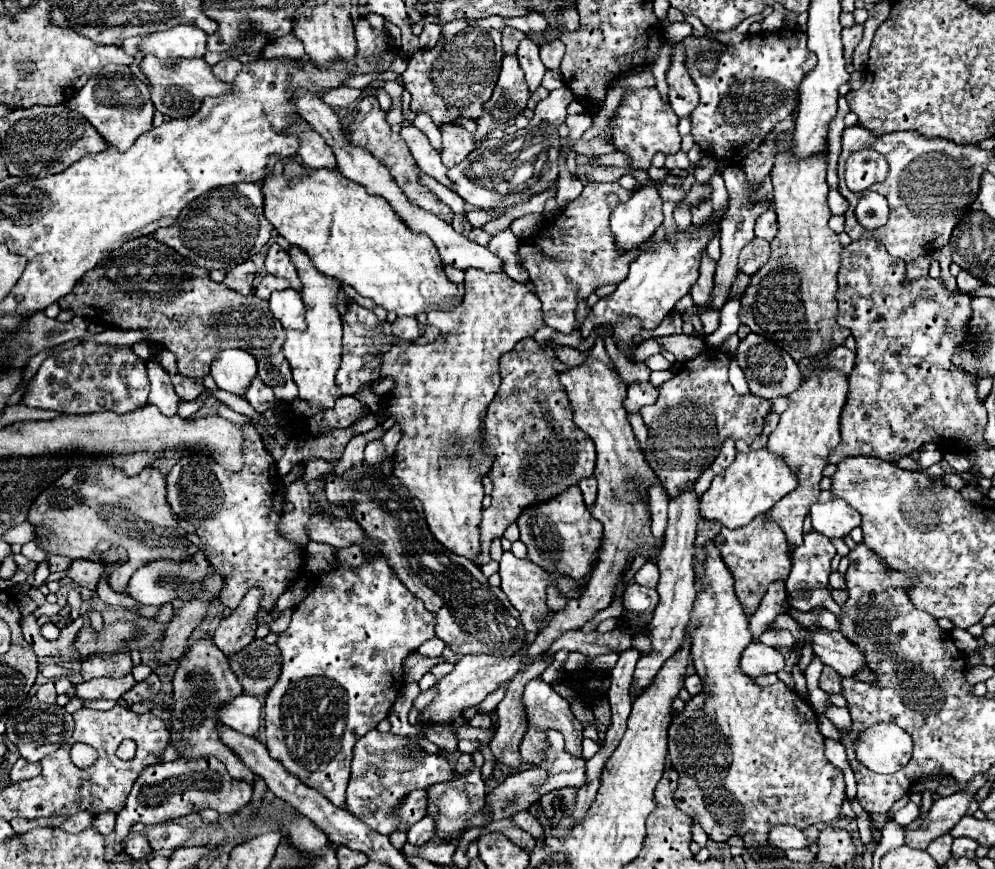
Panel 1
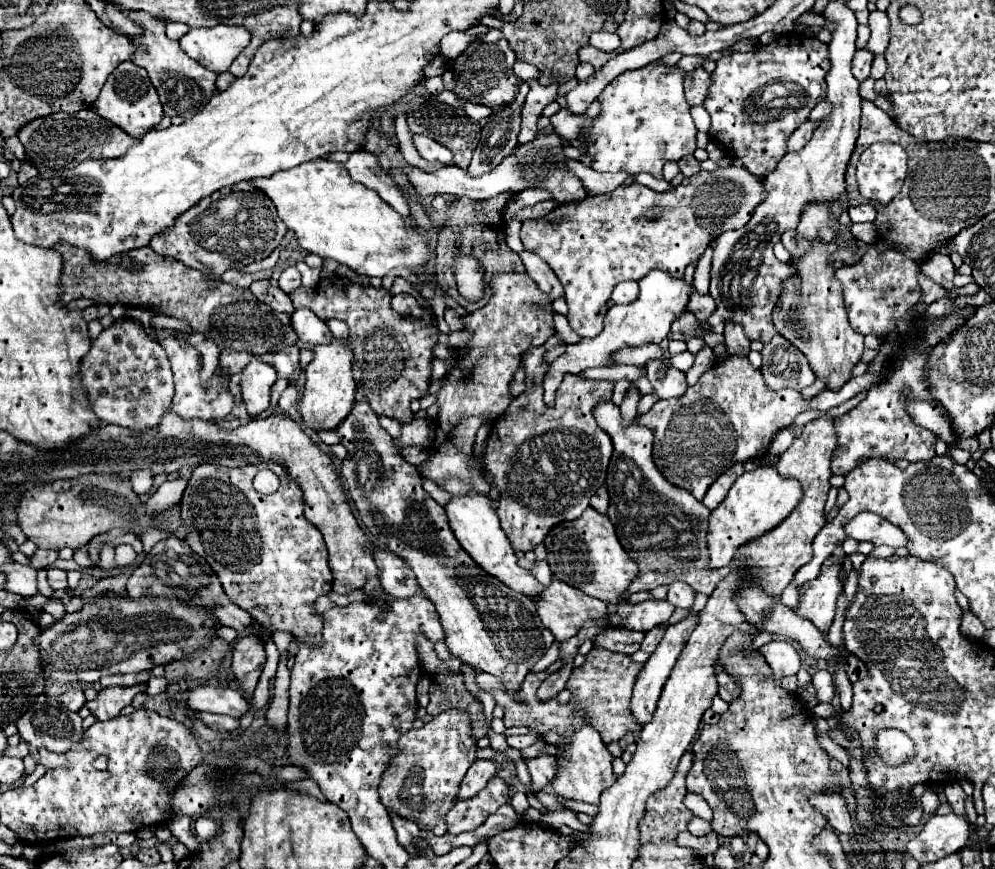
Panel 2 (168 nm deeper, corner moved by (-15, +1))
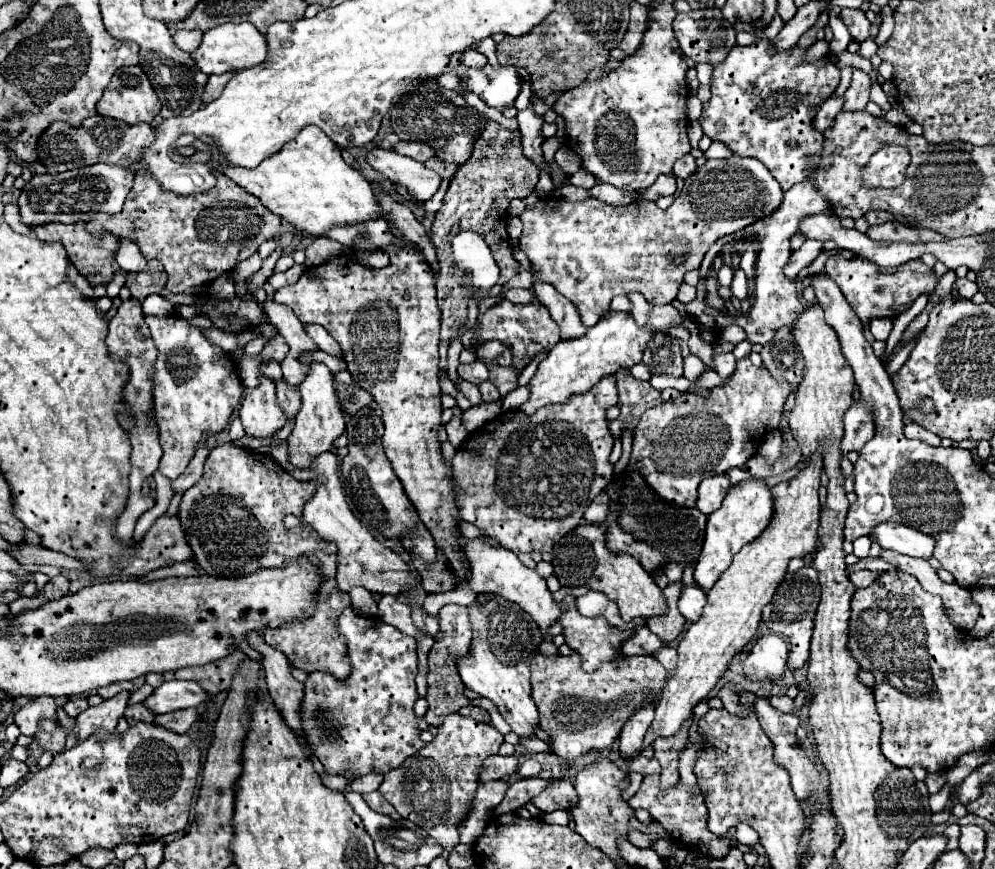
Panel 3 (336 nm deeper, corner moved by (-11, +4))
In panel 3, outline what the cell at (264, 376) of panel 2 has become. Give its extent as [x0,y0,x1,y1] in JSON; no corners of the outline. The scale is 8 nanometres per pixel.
[239,376,287,438]

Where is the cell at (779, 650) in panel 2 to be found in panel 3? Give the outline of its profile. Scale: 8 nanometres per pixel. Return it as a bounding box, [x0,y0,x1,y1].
[745,634,787,680]

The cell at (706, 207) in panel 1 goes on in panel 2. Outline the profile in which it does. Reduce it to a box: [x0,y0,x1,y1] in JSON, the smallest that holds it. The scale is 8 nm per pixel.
[725,319,749,355]

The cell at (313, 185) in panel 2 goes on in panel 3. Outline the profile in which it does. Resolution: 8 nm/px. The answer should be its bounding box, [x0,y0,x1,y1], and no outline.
[223,126,381,236]

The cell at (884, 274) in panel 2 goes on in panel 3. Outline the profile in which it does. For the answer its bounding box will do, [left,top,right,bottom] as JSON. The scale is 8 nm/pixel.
[841,402,875,476]

